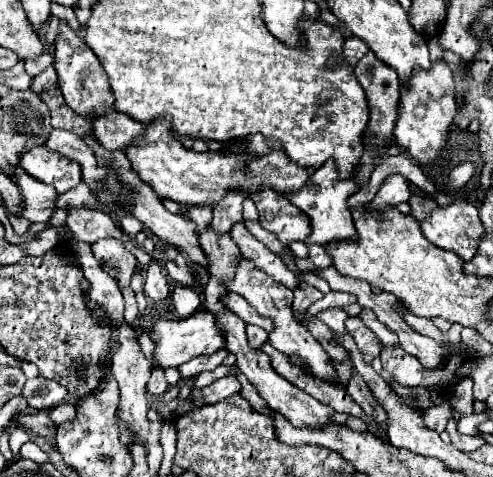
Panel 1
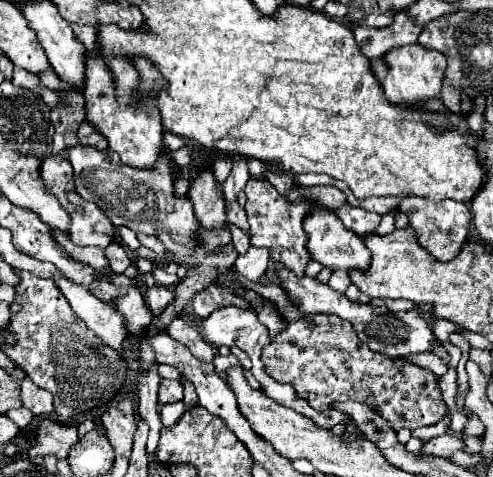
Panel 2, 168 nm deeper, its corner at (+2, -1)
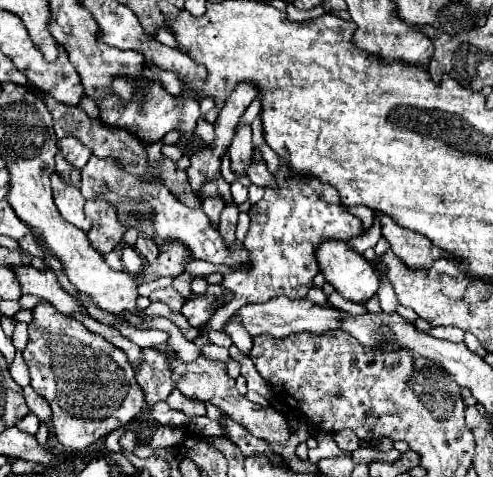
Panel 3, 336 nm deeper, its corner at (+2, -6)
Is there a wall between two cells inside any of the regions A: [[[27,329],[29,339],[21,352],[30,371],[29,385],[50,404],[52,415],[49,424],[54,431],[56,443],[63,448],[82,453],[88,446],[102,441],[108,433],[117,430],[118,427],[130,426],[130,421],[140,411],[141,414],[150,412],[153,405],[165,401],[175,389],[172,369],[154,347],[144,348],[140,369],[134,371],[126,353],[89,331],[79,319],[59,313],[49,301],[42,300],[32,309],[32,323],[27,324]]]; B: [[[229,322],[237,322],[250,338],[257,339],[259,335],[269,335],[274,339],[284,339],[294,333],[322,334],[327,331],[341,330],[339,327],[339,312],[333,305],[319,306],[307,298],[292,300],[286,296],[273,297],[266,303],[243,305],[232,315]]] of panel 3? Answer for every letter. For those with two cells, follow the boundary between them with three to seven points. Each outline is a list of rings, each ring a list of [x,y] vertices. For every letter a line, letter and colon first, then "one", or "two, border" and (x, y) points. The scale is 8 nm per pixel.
A: two, border (135, 371), (135, 381), (143, 392), (146, 403), (145, 412)
B: one

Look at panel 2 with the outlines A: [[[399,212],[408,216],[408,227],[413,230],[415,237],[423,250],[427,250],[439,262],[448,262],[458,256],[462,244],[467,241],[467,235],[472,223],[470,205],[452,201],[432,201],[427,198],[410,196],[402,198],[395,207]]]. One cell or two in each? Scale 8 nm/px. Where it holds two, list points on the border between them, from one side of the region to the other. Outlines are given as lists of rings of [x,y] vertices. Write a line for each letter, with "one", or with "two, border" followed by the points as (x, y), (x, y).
A: one

